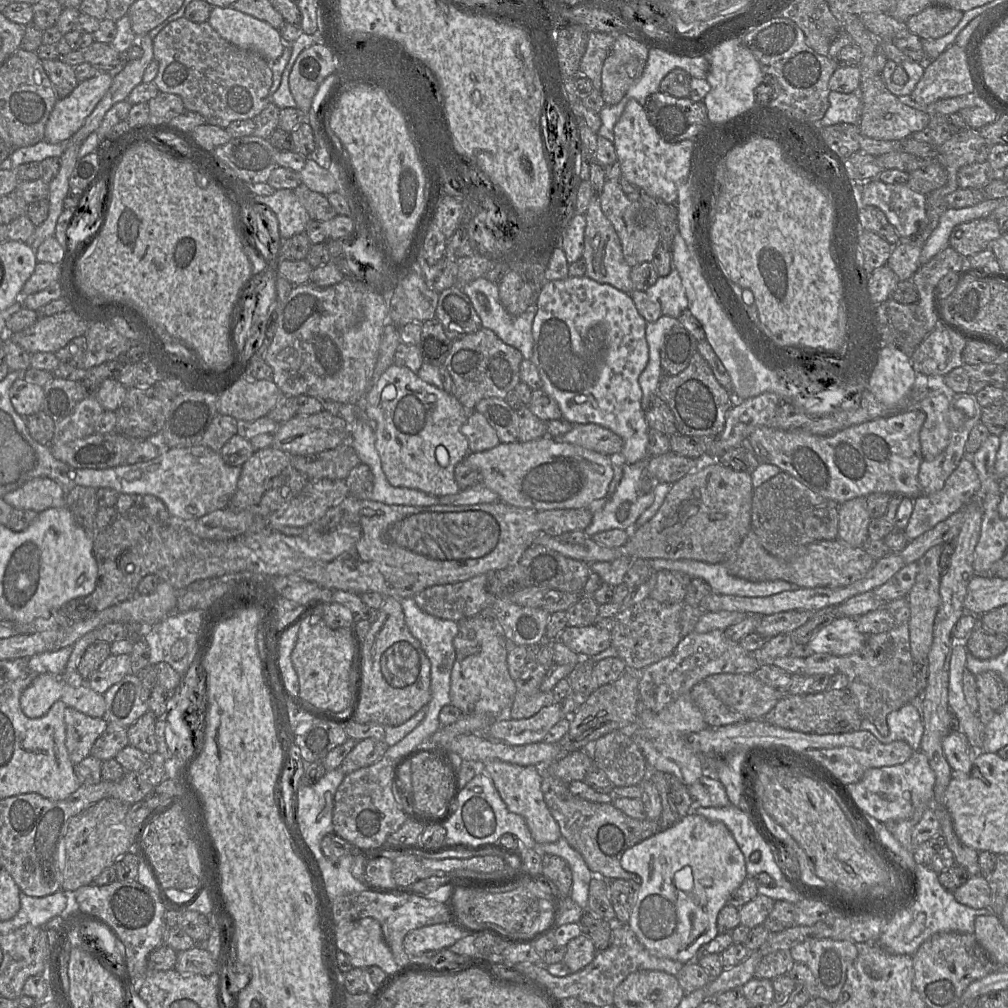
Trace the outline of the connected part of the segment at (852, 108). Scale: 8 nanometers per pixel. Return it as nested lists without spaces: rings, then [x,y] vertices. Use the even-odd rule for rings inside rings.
[[[830,91],[829,108],[821,120],[814,123],[818,127],[826,127],[837,123],[858,124],[861,114],[861,98],[859,92],[841,93]]]

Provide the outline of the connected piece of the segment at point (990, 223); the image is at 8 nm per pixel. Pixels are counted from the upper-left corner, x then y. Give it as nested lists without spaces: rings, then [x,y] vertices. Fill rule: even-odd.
[[[993,217],[979,218],[955,226],[949,238],[949,246],[964,259],[990,247],[990,243],[1002,234],[1000,222]]]

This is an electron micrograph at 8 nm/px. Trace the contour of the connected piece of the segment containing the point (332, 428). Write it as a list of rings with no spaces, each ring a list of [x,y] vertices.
[[[326,410],[310,415],[295,415],[279,425],[272,447],[291,456],[317,454],[347,441],[345,420]]]

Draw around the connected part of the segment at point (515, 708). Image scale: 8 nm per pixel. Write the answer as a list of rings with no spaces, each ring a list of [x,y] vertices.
[[[538,661],[527,662],[521,675],[515,681],[515,698],[509,718],[527,719],[537,714],[542,708],[555,703],[553,692],[540,690],[547,668]]]

